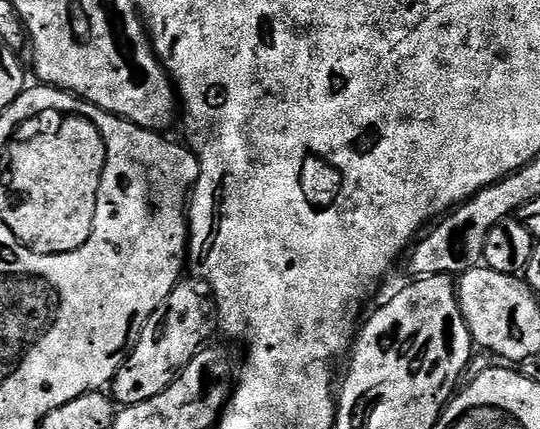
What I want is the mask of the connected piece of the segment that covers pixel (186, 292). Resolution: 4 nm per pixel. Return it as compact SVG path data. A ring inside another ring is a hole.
M186 282L177 283L172 293L164 297L156 313L148 317L140 333L140 341L136 341L132 353L124 361L124 365L120 365L108 388L115 404L122 407L140 405L140 401L148 401L151 397L156 397L156 393L164 393L164 389L172 385L172 381L184 370L188 361L192 361L192 357L203 350L207 342L205 339L210 335L210 327L212 331L212 299L197 282Z

